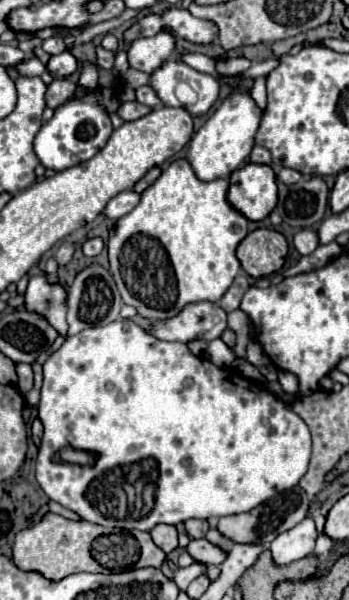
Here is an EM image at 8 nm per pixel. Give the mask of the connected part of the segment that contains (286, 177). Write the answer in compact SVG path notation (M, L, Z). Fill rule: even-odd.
M283 167L279 173L277 173L277 181L285 183L285 185L293 185L301 179L301 173L295 171L295 169L289 169L289 167Z

